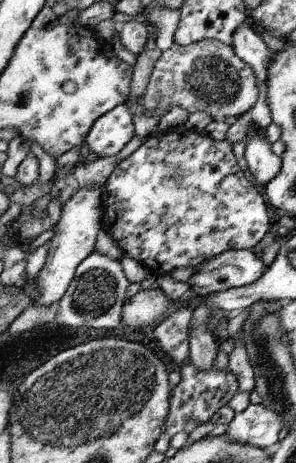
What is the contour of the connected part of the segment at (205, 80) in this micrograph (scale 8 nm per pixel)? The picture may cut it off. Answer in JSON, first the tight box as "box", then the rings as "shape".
{"box":[140,40,259,120],"shape":[[[201,40],[180,46],[174,42],[170,48],[160,51],[160,58],[154,65],[151,77],[149,78],[145,94],[140,98],[141,111],[152,116],[163,116],[174,106],[184,108],[190,113],[205,112],[212,120],[224,120],[228,116],[235,116],[249,113],[256,104],[259,97],[259,84],[255,72],[249,64],[236,56],[232,45],[224,44],[219,40]]]}

